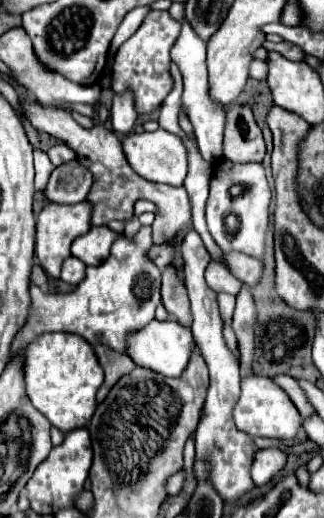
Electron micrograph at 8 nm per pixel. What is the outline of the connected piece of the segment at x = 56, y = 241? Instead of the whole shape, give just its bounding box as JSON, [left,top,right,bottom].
[35,201,91,277]

